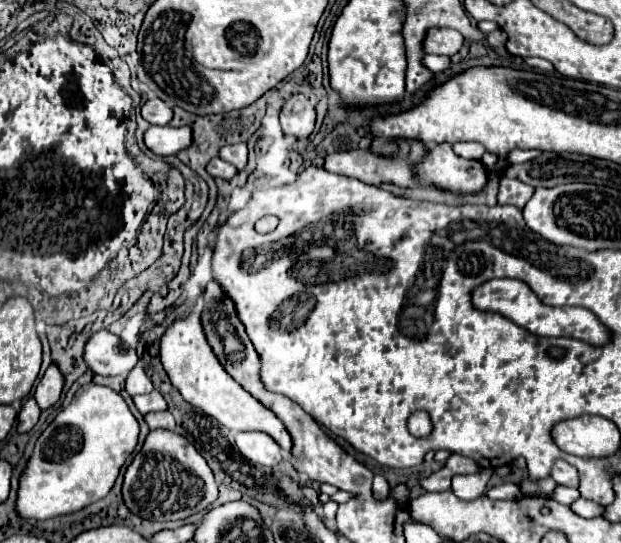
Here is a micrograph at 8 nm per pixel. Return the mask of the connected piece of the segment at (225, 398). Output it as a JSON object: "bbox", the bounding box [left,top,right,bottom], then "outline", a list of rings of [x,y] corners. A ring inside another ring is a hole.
{"bbox":[161,313,291,451],"outline":[[[199,313],[187,317],[187,319],[175,321],[165,331],[165,335],[161,337],[161,361],[163,361],[163,367],[165,367],[171,383],[175,385],[175,389],[181,391],[185,401],[203,409],[207,415],[215,417],[227,429],[263,431],[263,433],[271,435],[281,445],[281,449],[291,451],[291,437],[289,437],[287,429],[283,427],[283,423],[277,419],[277,415],[271,415],[271,411],[267,407],[263,407],[263,403],[255,401],[253,395],[249,395],[221,367],[221,363],[217,361],[215,353],[211,351],[207,339],[205,339]],[[267,413],[269,413],[269,423],[267,423]]]}

